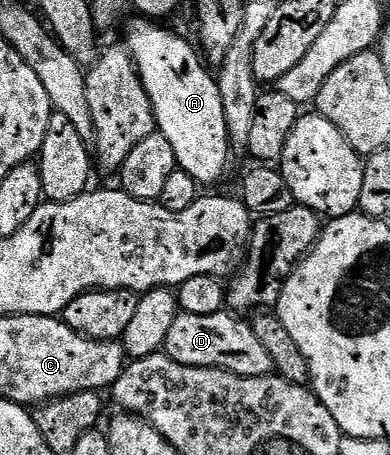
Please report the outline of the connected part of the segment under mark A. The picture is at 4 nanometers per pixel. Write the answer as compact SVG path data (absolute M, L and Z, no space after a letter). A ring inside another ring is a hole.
M148 21L132 35L130 50L136 61L136 68L140 73L140 80L144 82L146 93L152 102L152 109L156 113L156 126L159 134L170 141L170 149L174 149L174 157L179 170L190 173L197 184L216 183L228 171L228 143L230 136L226 123L226 113L222 105L219 82L200 64L196 51L180 35L172 31L163 31L163 26Z

